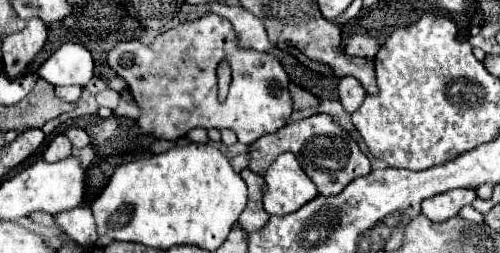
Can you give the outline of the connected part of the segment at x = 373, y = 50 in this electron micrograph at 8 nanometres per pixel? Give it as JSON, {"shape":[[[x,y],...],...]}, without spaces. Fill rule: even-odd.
{"shape":[[[353,35],[347,45],[345,45],[345,53],[351,57],[363,57],[363,59],[373,59],[379,51],[379,43],[373,37],[365,37],[365,35]]]}

